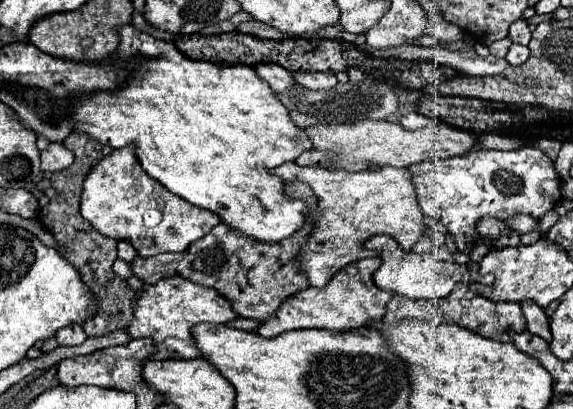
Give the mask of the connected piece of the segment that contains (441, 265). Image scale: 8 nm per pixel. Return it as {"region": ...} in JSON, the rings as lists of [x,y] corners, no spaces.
{"region":[[[376,234],[374,238],[366,240],[364,242],[364,248],[368,248],[368,250],[382,250],[380,252],[382,264],[374,272],[376,286],[382,288],[382,290],[390,290],[394,294],[400,294],[400,296],[408,296],[408,298],[430,298],[430,300],[446,298],[452,292],[452,288],[454,288],[456,282],[468,278],[466,266],[456,264],[456,262],[450,262],[450,260],[436,258],[432,252],[426,252],[426,254],[416,254],[412,250],[406,252],[390,236],[386,236],[386,234]]]}

